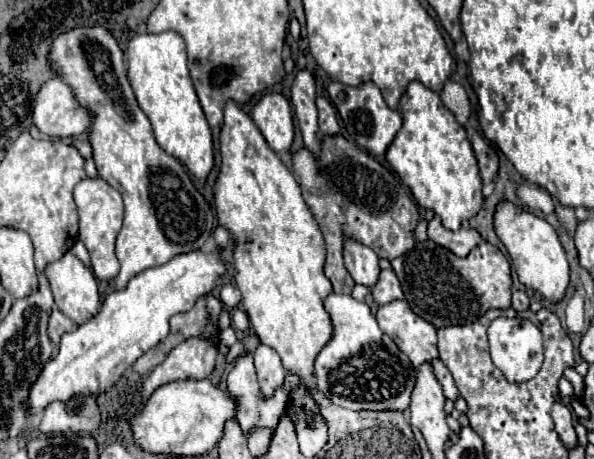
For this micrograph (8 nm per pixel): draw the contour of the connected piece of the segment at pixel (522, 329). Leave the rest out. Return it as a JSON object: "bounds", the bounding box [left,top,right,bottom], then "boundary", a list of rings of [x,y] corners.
{"bounds":[489,318,543,382],"boundary":[[[495,318],[489,326],[489,348],[493,364],[509,382],[531,380],[543,364],[543,334],[525,318]]]}

